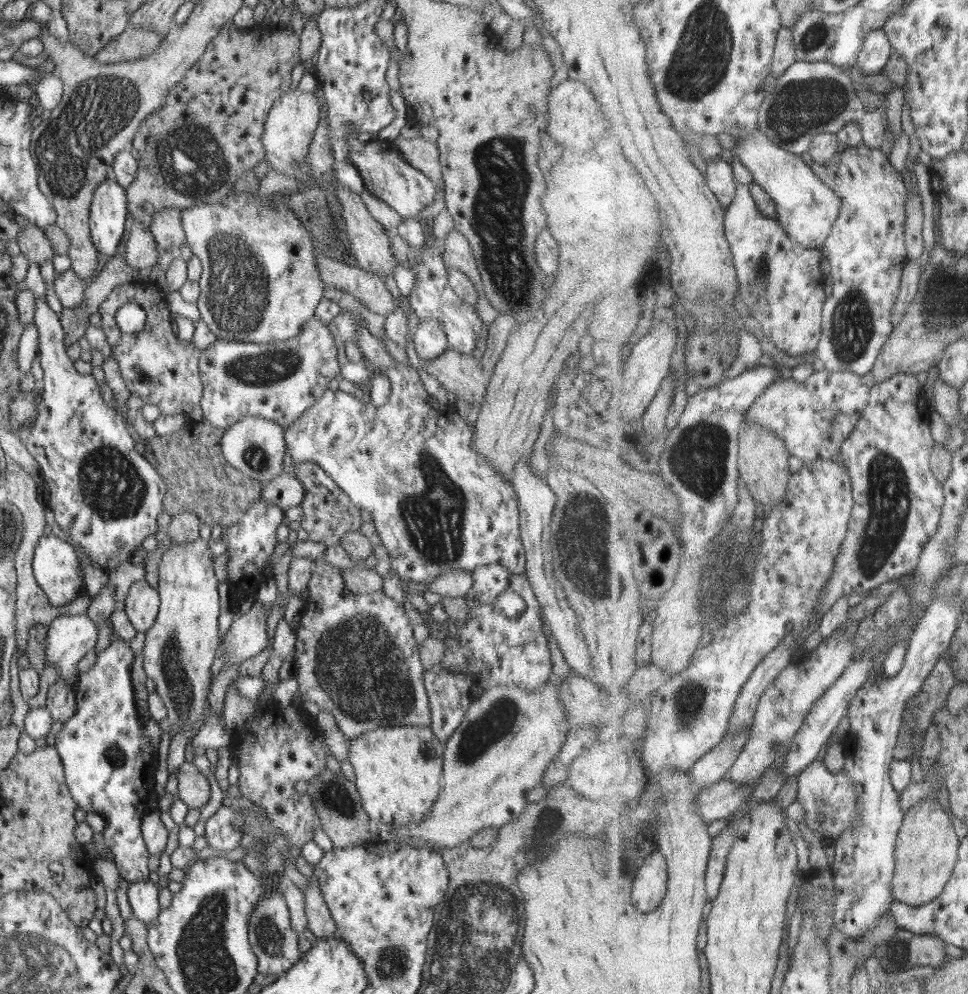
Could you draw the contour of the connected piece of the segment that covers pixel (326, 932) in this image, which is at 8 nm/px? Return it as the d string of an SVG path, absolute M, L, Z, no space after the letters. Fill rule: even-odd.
M309 882L305 894L305 915L307 927L318 941L332 939L338 935L331 912L324 900L320 887Z

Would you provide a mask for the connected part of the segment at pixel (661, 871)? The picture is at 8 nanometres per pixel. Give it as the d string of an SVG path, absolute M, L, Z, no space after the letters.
M659 849L648 856L648 862L640 870L633 890L633 899L637 907L644 912L652 912L663 906L671 887L671 869L668 857Z

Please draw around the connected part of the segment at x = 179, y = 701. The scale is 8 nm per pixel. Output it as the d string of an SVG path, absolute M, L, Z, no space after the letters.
M201 538L192 542L174 543L170 549L163 553L161 562L159 564L159 583L158 592L160 598L160 605L157 617L154 624L145 632L145 645L143 656L143 667L147 678L152 678L156 686L156 691L160 695L164 706L167 710L167 723L173 724L178 730L190 730L196 726L196 722L204 716L204 706L206 706L207 696L210 693L211 679L210 679L210 666L216 660L218 644L220 642L220 634L218 634L218 616L220 614L220 596L218 596L218 579L214 573L213 564L214 556L210 552L208 543Z

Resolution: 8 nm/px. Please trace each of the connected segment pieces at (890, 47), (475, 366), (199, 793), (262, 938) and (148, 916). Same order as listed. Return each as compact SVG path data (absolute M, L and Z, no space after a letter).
M884 29L872 31L866 41L866 46L859 58L859 65L868 74L884 72L897 51L888 31Z
M448 348L440 357L421 365L425 372L435 376L440 385L455 393L457 399L480 406L492 377L492 370L488 374L482 361Z
M185 760L175 771L178 779L177 793L180 800L190 809L200 810L211 798L210 785L206 776Z
M274 889L257 902L249 914L248 926L250 945L257 956L258 970L262 974L275 974L280 977L301 959L299 936L292 928L289 908L282 890Z
M149 880L130 883L127 896L133 912L132 916L146 924L152 922L162 909L158 890L157 884Z

